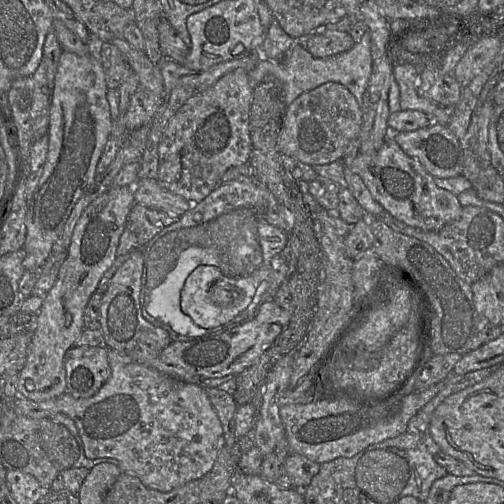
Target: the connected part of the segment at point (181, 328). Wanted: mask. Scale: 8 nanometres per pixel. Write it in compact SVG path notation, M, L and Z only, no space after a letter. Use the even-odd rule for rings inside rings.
M239 178L220 184L202 201L192 203L190 209L181 215L177 222L163 227L157 235L155 235L144 247L141 248L143 249L144 255L144 270L142 276L142 314L144 318L154 326L166 330L173 342L186 342L210 334L219 334L223 329L235 326L236 323L231 321L241 315L245 310L247 310L247 315L250 316L255 310L258 311L260 304L264 300L273 299L273 297L268 297L269 284L272 280L271 259L283 251L289 236L288 232L270 225L265 219L267 210L272 207L272 205L276 205L277 202L278 200L274 195L256 178ZM214 284L216 284L215 287L231 289L231 292L235 292L240 295L240 299L235 300L231 305L225 305L226 307L215 304L213 300L217 299L214 294L210 294L210 288Z

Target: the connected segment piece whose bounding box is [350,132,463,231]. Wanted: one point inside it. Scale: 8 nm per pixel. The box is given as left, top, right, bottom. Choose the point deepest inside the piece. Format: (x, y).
(399, 183)

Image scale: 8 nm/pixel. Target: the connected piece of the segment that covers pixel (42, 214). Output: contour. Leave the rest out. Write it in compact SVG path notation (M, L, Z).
M63 51L59 60L54 88L49 106L49 145L43 174L34 191L33 197L27 200L28 208L25 217L26 239L23 245L25 270L41 267L52 252L54 242L61 236L65 223L84 192L96 176L96 167L106 142L111 137L113 120L107 101L108 87L100 60L93 55L80 56Z

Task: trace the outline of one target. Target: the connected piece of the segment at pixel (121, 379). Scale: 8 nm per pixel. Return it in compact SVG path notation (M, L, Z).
M114 349L108 350L108 361L111 376L94 396L75 398L65 392L44 401L16 396L12 399L14 410L34 420L49 418L57 413L66 414L78 428L87 458L114 458L122 473L133 474L146 487L160 492L172 491L207 474L225 446L225 439L221 421L208 398L206 388L165 375Z

